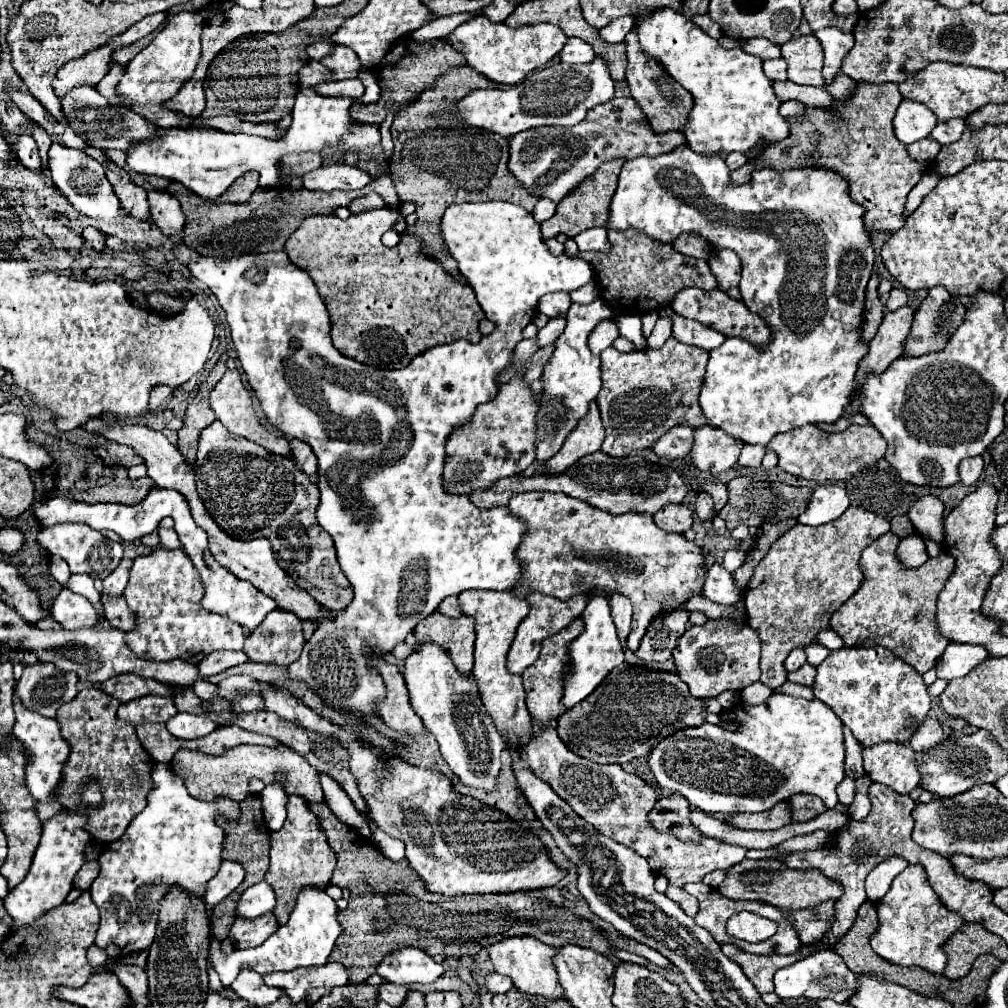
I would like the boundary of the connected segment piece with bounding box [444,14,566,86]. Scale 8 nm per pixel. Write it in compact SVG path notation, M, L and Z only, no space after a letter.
M474 16L468 22L460 24L454 32L450 32L446 42L452 44L454 50L462 52L466 62L486 78L492 78L498 84L520 84L532 70L542 68L550 62L564 46L566 36L558 26L552 24L534 24L508 28L506 24L494 24L486 16Z

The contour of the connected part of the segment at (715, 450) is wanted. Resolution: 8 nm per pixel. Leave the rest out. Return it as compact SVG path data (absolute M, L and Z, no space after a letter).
M712 426L696 428L694 438L696 442L690 452L692 464L706 464L706 472L712 476L730 470L738 462L744 446L738 438L730 438L730 434L724 434Z

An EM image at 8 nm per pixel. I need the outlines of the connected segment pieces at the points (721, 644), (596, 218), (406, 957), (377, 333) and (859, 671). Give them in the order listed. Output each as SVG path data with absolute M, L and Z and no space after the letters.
M710 620L704 626L692 626L680 636L674 650L678 676L688 684L694 698L712 698L724 690L740 692L760 680L760 640L758 632L746 622Z
M606 162L602 164L582 186L578 192L568 194L560 204L558 210L574 210L574 228L578 226L578 234L604 226L608 222L608 204L618 186L618 174L624 162Z
M402 948L382 960L378 974L394 984L430 984L444 974L444 968L418 948Z
M378 208L378 210L362 212L362 214L356 214L356 216L352 214L348 220L340 220L340 218L336 218L336 216L310 216L310 218L306 218L306 220L300 224L300 228L288 238L288 242L286 242L286 246L284 246L284 250L286 250L288 256L290 256L290 260L292 260L298 268L302 268L302 270L306 270L306 272L310 274L310 278L314 280L314 284L316 284L318 290L320 290L320 296L324 298L324 302L326 302L326 306L328 306L328 312L332 314L332 342L334 342L334 346L336 346L344 356L348 356L348 358L354 358L354 360L358 360L358 362L362 362L362 364L368 364L368 366L388 368L388 370L406 368L414 356L418 356L420 352L426 352L428 348L432 348L432 346L436 346L436 344L448 344L448 342L454 342L454 340L460 340L460 338L470 340L470 342L478 342L478 340L482 338L482 334L480 334L480 330L478 330L478 322L484 318L484 312L482 312L480 304L476 302L474 290L472 290L470 286L464 286L464 284L456 282L456 280L454 280L448 272L444 272L442 266L440 266L438 262L434 262L432 258L426 258L426 256L418 254L416 246L420 246L420 244L416 242L416 238L406 236L406 238L404 238L398 246L394 246L394 248L386 248L386 246L380 242L382 232L384 232L384 230L390 230L390 228L394 226L396 218L398 218L398 210L396 210L396 208L394 208L394 210L392 210L392 208Z
M888 648L832 650L816 670L814 696L836 712L864 748L880 742L908 742L930 710L930 694L922 676Z

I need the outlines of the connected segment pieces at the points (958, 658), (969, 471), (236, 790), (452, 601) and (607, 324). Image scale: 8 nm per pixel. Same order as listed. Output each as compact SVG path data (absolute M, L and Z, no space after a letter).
M952 642L946 648L944 656L940 658L936 672L938 672L938 678L954 680L954 678L966 676L972 668L976 668L988 658L990 658L988 650L980 644L958 644L958 642L954 644Z
M974 456L974 458L966 458L964 462L960 462L960 478L962 478L962 484L966 486L972 486L976 484L976 480L980 478L984 470L984 460L982 456Z
M236 746L230 752L222 756L208 756L202 752L192 750L178 750L178 754L172 758L170 768L176 776L184 780L184 786L188 792L204 802L214 802L216 798L230 798L234 802L242 802L246 796L250 796L250 780L258 778L264 784L272 784L278 776L284 786L286 794L298 794L306 798L308 802L322 802L324 794L318 784L318 770L312 768L300 754L290 750L288 746L268 748L268 746Z
M448 596L448 598L444 598L442 604L438 606L438 612L444 614L444 616L448 616L448 618L458 618L458 616L462 616L458 598L456 598L456 596Z
M612 318L608 320L602 320L594 330L592 334L588 336L588 348L592 354L600 354L604 348L612 346L614 340L620 336L620 332L616 330L616 322Z

